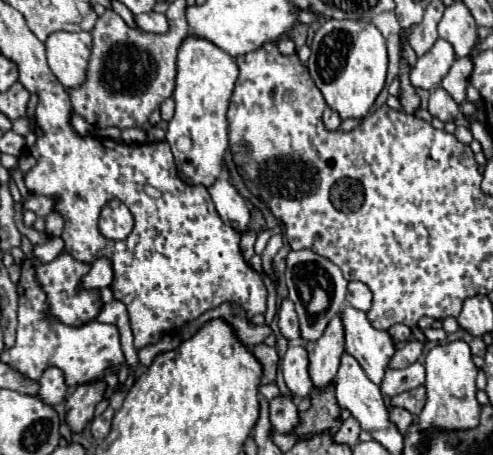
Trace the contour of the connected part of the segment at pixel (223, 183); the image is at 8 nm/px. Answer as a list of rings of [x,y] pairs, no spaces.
[[[218,179],[208,191],[216,205],[218,215],[226,225],[232,225],[240,233],[250,229],[250,221],[252,221],[250,207],[228,179]]]

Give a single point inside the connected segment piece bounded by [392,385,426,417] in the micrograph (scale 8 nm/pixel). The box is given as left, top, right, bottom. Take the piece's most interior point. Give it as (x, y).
(413, 400)

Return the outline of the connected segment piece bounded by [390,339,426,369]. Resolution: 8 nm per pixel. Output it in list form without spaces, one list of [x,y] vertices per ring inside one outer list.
[[[412,339],[412,341],[406,341],[406,343],[404,343],[404,347],[396,349],[396,355],[392,357],[392,361],[390,361],[390,367],[392,367],[392,369],[404,369],[404,367],[408,367],[410,363],[418,361],[418,357],[422,355],[422,349],[424,349],[424,345],[426,345],[426,343],[422,343],[422,341],[416,341],[416,339]]]

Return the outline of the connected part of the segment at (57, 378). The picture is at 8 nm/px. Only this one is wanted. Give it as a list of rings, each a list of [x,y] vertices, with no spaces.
[[[48,367],[44,369],[42,377],[40,377],[40,399],[48,405],[56,405],[64,399],[64,395],[68,393],[68,387],[64,383],[64,373],[56,367]]]

